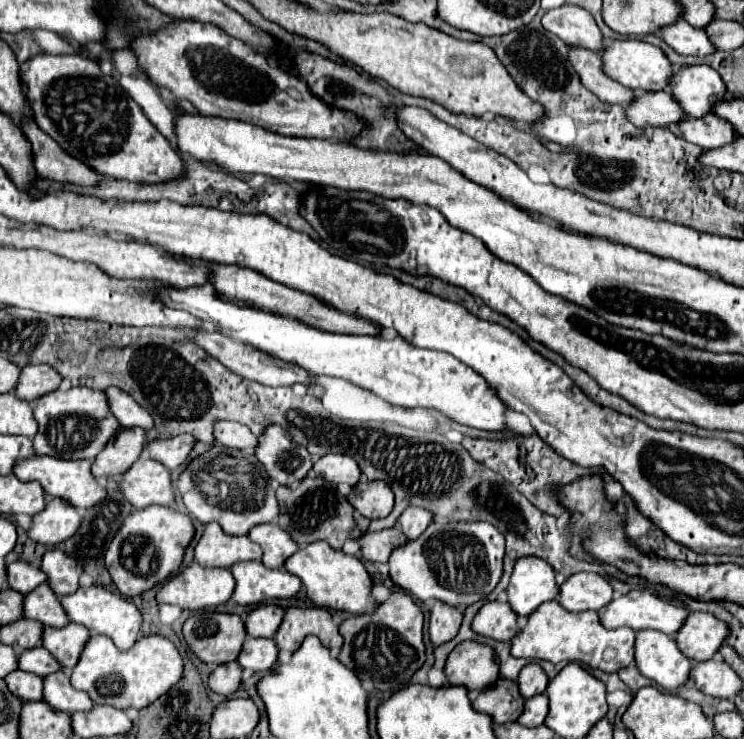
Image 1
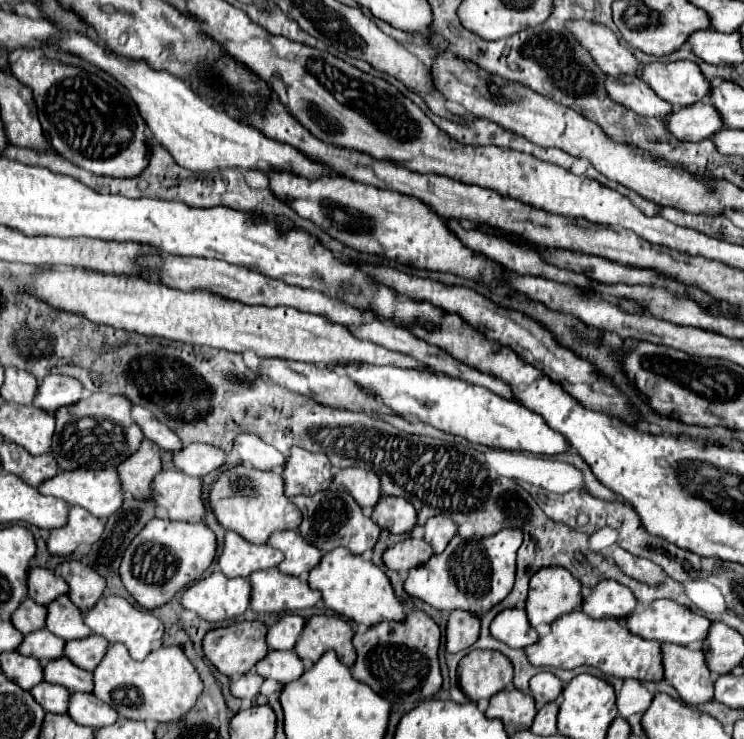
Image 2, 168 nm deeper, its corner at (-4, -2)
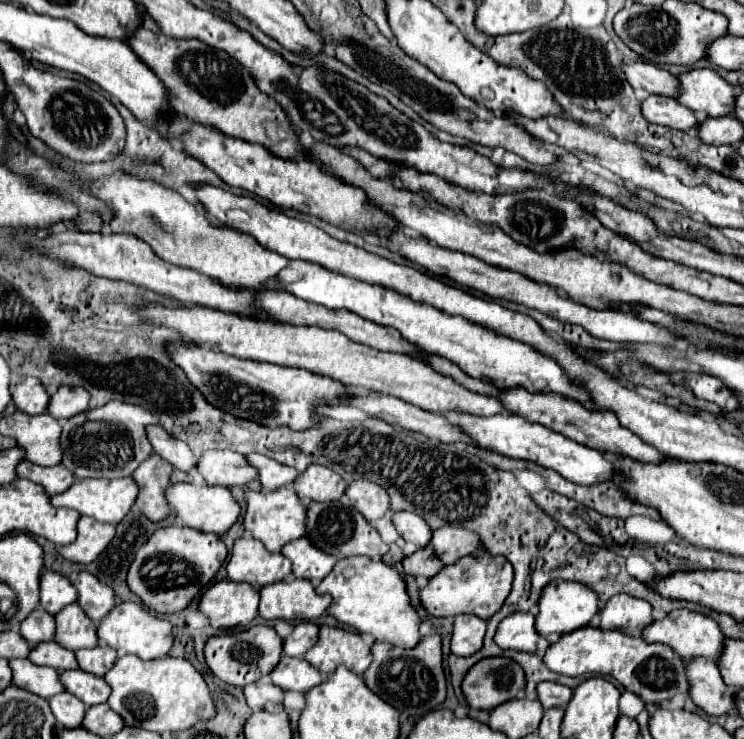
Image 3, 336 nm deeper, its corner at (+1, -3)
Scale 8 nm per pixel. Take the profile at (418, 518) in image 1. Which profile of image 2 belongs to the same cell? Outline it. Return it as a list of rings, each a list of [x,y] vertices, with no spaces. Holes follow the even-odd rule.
[[[447,516],[429,518],[429,522],[425,524],[425,540],[433,546],[437,554],[441,554],[447,548],[453,536],[457,536],[457,524]]]

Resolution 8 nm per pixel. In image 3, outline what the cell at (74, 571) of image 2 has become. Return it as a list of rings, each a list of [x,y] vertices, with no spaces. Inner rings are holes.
[[[82,571],[74,579],[74,587],[78,591],[78,605],[84,609],[84,613],[98,623],[116,603],[116,595],[112,587],[100,583],[92,573]]]

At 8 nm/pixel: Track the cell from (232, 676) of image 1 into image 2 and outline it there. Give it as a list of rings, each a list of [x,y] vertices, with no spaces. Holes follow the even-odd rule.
[[[251,670],[249,674],[245,674],[237,680],[231,680],[231,694],[237,698],[243,698],[243,700],[255,700],[261,684],[263,684],[263,678],[255,670]]]

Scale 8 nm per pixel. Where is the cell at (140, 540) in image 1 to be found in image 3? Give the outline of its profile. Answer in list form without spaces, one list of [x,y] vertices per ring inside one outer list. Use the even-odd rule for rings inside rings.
[[[182,525],[160,527],[148,537],[148,543],[136,551],[136,559],[128,569],[126,583],[148,609],[156,611],[158,615],[176,613],[182,611],[200,593],[200,589],[210,583],[226,555],[228,549],[218,535],[202,533]]]

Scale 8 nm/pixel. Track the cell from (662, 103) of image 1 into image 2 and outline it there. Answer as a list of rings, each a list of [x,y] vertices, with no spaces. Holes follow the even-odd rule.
[[[697,102],[697,106],[675,110],[673,118],[667,120],[667,126],[677,140],[701,142],[713,138],[723,128],[723,120],[721,114],[715,110],[715,106]]]

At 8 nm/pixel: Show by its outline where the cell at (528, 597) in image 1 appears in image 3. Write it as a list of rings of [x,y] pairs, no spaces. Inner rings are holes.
[[[556,579],[544,587],[540,593],[540,603],[538,603],[538,613],[536,613],[536,631],[540,635],[550,635],[550,633],[570,633],[578,627],[584,627],[590,623],[590,619],[598,613],[598,595],[576,581],[564,581]]]

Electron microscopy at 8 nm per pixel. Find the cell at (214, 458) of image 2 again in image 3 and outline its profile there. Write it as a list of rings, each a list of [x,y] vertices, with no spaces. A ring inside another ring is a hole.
[[[206,451],[196,463],[196,471],[208,485],[222,487],[246,485],[250,479],[256,479],[256,469],[236,451]]]

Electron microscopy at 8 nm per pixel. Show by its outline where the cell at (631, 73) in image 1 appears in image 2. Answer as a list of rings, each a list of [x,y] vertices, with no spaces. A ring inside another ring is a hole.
[[[691,60],[645,64],[639,78],[645,80],[657,92],[657,96],[675,106],[673,110],[681,110],[705,100],[711,92],[711,82]]]

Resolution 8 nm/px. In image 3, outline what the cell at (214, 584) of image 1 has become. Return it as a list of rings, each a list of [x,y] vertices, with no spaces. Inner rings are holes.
[[[222,579],[212,583],[198,601],[198,611],[214,629],[248,625],[258,611],[258,591],[250,583]]]

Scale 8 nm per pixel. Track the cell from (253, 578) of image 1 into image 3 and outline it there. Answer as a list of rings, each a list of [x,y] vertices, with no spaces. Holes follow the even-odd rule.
[[[284,579],[260,589],[258,613],[264,619],[318,619],[330,605],[330,595],[318,595],[306,579]]]

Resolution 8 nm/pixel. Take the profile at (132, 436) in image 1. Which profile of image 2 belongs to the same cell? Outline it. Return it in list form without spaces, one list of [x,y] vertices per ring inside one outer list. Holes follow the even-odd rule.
[[[145,440],[141,444],[141,450],[133,454],[125,464],[117,468],[119,478],[125,486],[125,492],[131,492],[137,500],[149,500],[151,498],[151,482],[155,474],[161,472],[161,450],[159,446],[153,446],[153,442]]]

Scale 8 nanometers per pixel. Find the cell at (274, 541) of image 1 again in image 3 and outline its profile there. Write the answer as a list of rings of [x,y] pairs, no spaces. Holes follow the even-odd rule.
[[[300,537],[282,547],[282,553],[292,561],[292,573],[318,585],[336,565],[336,557],[318,551],[306,537]]]

